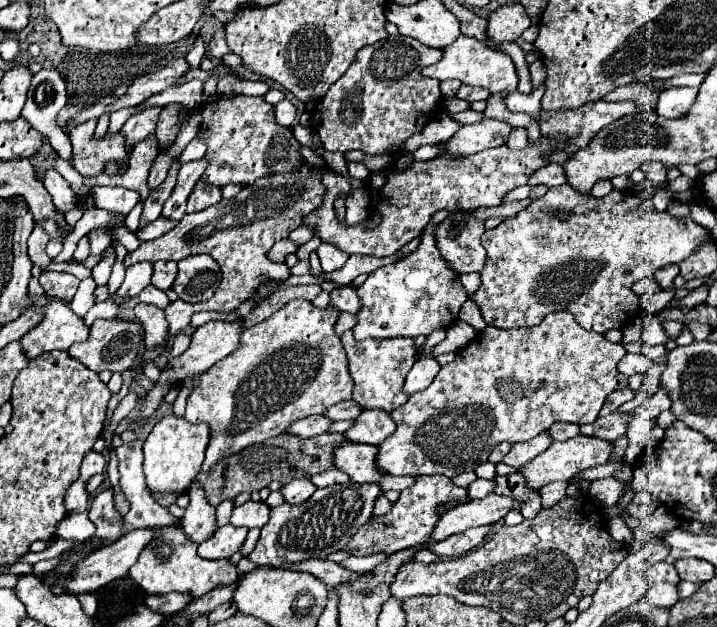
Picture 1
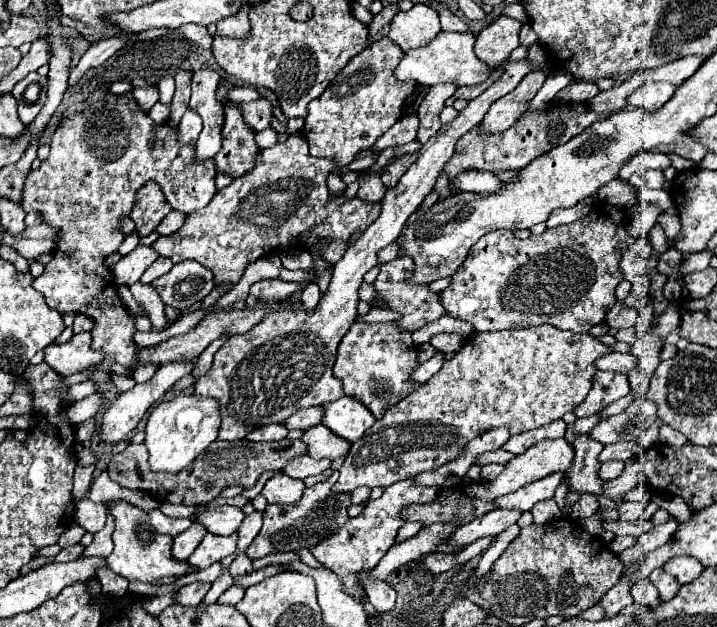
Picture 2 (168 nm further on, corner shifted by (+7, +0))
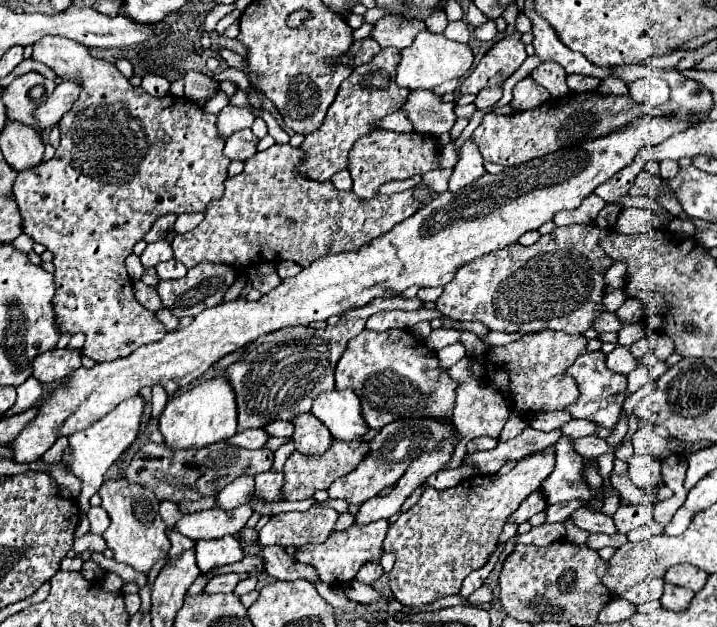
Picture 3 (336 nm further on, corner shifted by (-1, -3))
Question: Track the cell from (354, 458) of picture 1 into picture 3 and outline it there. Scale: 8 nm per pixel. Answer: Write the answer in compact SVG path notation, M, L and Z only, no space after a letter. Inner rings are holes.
M299 414L289 422L295 426L291 436L295 450L303 454L321 454L329 448L333 438L329 436L329 430L319 420L315 420L313 414Z

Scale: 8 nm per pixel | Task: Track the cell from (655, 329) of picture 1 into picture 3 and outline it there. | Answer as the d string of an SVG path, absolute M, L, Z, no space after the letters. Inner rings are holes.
M627 324L617 332L617 344L621 346L631 346L633 342L641 340L647 336L647 330L641 324Z

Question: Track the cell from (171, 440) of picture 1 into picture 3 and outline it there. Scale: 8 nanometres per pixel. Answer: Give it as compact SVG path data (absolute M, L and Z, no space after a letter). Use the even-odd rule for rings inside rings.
M219 374L211 380L199 382L191 390L169 400L159 418L159 430L165 436L165 444L175 450L201 448L233 436L237 432L237 404L227 376Z

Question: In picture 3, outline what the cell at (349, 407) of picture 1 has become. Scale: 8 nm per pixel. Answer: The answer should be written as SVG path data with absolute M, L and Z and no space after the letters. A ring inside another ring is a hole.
M273 420L263 428L269 436L281 436L281 438L291 438L293 434L293 424L287 424L285 420Z

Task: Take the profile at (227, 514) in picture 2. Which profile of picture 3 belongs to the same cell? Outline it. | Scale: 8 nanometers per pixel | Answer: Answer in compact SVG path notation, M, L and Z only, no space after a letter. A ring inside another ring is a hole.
M243 504L233 510L223 510L223 508L201 510L201 512L187 514L181 520L177 520L173 530L181 532L183 536L194 541L221 538L221 536L239 532L251 514L253 510L249 504Z

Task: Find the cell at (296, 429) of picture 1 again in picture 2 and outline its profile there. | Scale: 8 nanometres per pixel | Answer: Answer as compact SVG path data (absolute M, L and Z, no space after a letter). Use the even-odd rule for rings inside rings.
M271 423L265 425L261 429L255 429L253 433L249 433L249 441L277 441L277 439L285 439L289 433L289 429L283 423Z

